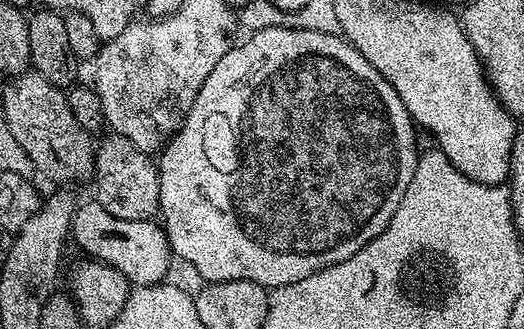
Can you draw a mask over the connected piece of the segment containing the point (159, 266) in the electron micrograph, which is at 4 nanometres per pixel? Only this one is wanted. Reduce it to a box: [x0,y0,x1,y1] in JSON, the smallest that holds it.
[70,198,174,286]

